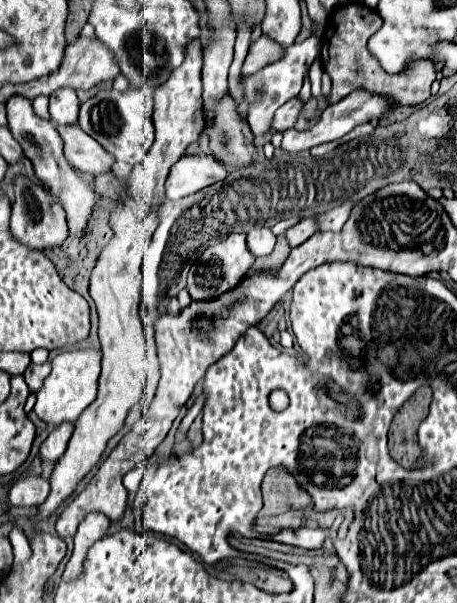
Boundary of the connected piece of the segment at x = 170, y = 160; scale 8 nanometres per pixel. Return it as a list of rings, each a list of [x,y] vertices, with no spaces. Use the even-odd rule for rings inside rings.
[[[194,39],[188,43],[186,47],[186,57],[184,63],[180,67],[176,67],[170,77],[154,87],[154,127],[156,127],[156,141],[150,149],[150,153],[146,153],[144,161],[134,169],[134,173],[128,179],[128,197],[120,199],[120,209],[114,211],[110,223],[114,227],[114,239],[112,243],[108,243],[108,247],[100,253],[100,259],[92,271],[90,277],[90,297],[96,303],[98,309],[98,319],[100,319],[100,327],[98,327],[98,335],[100,335],[100,343],[102,343],[102,375],[100,375],[100,385],[98,385],[98,399],[80,415],[80,419],[74,425],[74,433],[72,439],[68,443],[66,453],[56,461],[54,471],[50,475],[50,497],[48,501],[44,501],[38,507],[38,513],[32,517],[34,523],[40,523],[44,519],[48,519],[76,489],[76,485],[84,479],[84,475],[100,461],[106,443],[110,441],[110,437],[114,437],[122,425],[124,419],[130,411],[130,407],[134,403],[140,401],[142,397],[142,389],[144,389],[144,381],[146,381],[146,355],[144,355],[144,335],[142,335],[142,323],[140,323],[140,315],[138,315],[138,307],[140,307],[140,283],[142,283],[142,273],[140,273],[140,263],[142,263],[142,255],[144,251],[150,247],[152,241],[152,233],[158,227],[158,207],[164,201],[164,181],[168,177],[170,167],[186,153],[186,147],[190,143],[194,143],[198,139],[198,135],[202,133],[204,127],[204,119],[202,119],[202,81],[200,81],[200,69],[202,69],[202,43],[200,39]]]

